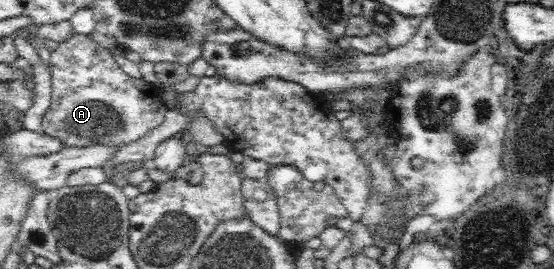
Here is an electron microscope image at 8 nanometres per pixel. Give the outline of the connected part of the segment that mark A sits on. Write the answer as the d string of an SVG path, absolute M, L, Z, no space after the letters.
M77 33L51 53L48 61L51 78L74 78L74 80L51 80L51 104L41 122L43 132L56 137L68 146L85 147L91 144L125 145L146 136L165 119L166 105L157 94L158 89L144 79L136 79L124 73L114 61L113 55L94 43L90 36Z

